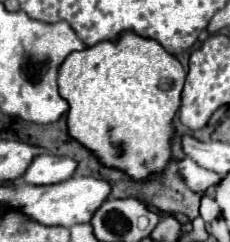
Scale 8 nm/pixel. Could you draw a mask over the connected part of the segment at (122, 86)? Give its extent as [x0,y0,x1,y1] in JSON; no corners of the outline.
[58,32,186,182]

